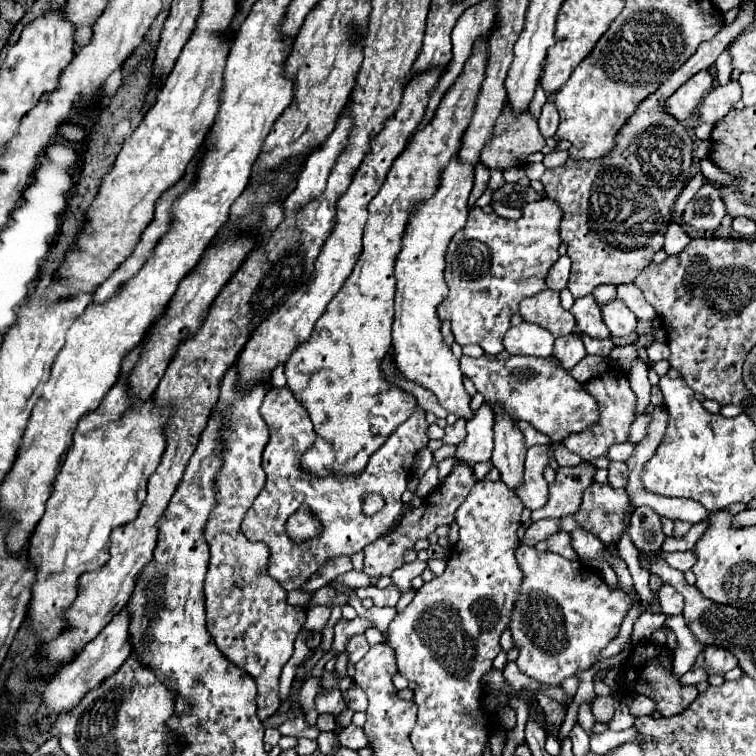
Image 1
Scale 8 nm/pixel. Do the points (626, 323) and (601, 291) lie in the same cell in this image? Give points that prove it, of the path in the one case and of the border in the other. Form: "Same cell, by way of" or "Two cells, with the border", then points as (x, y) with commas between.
Two cells, with the border (600, 307), (603, 307), (605, 304), (609, 304), (610, 301), (618, 299)

